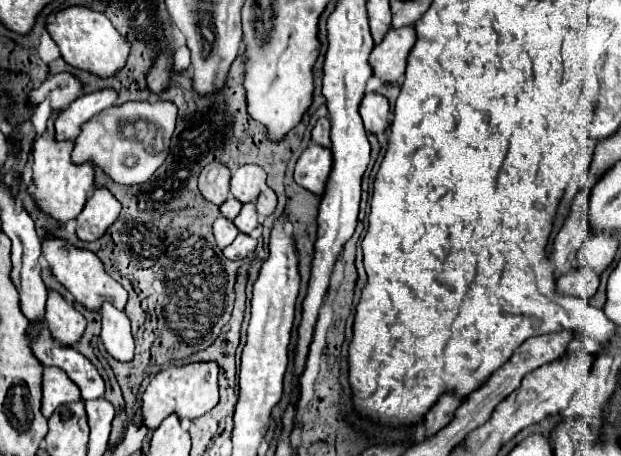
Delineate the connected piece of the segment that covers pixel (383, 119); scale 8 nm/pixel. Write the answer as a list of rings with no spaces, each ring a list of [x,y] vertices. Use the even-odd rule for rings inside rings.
[[[366,94],[360,106],[360,116],[364,120],[364,128],[366,132],[378,136],[384,134],[388,130],[388,112],[390,112],[390,104],[382,94]]]

